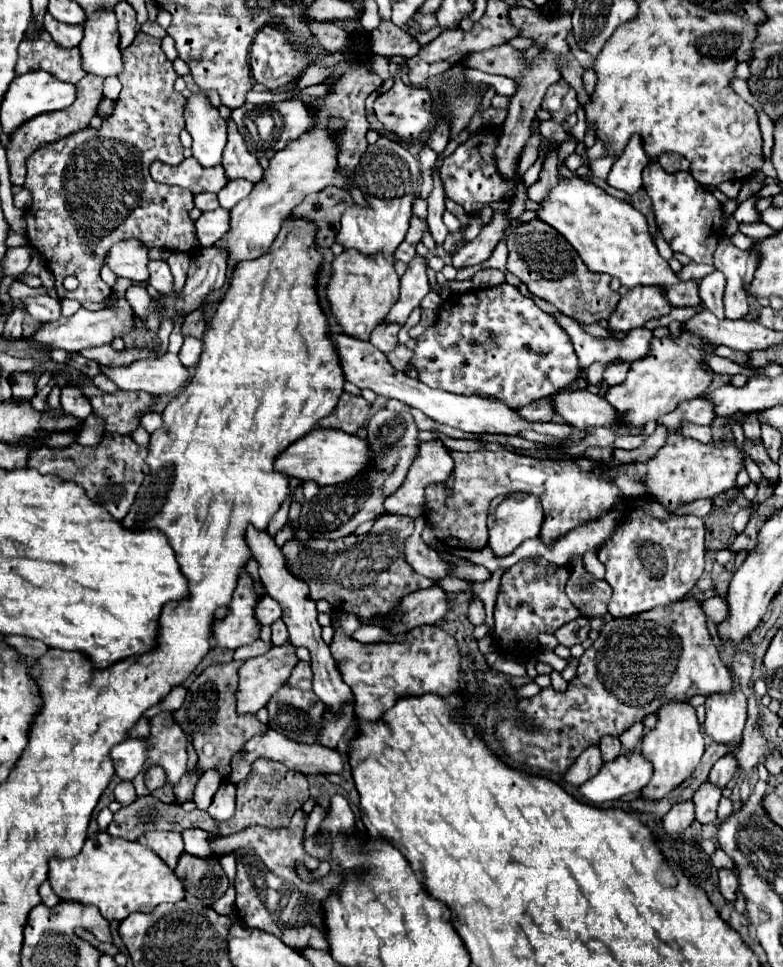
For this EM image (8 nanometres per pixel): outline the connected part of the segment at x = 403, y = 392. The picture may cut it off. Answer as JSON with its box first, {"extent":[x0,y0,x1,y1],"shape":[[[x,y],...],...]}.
{"extent":[330,333,584,443],"shape":[[[330,333],[330,339],[334,341],[336,349],[338,349],[338,357],[340,357],[340,365],[344,369],[344,379],[358,385],[360,389],[372,389],[376,395],[384,395],[384,397],[392,397],[398,399],[410,407],[420,409],[422,413],[426,413],[430,419],[442,423],[442,425],[450,425],[468,433],[506,433],[506,435],[520,435],[528,441],[538,441],[538,443],[556,443],[556,441],[566,441],[566,439],[580,439],[584,437],[582,429],[576,429],[568,423],[558,425],[558,423],[528,423],[520,417],[516,417],[516,413],[506,407],[504,403],[496,403],[496,401],[484,401],[482,397],[466,397],[466,395],[454,395],[454,393],[444,393],[440,389],[432,389],[428,385],[424,385],[418,379],[410,379],[408,375],[404,375],[402,371],[394,369],[390,365],[390,361],[386,359],[384,353],[380,353],[370,341],[360,341],[348,335],[340,335],[340,333]]]}

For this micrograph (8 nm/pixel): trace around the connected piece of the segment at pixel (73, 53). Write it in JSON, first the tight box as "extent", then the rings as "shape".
{"extent":[16,19,86,83],"shape":[[[34,19],[30,21],[24,37],[24,43],[20,43],[18,47],[16,75],[42,69],[68,83],[78,83],[86,75],[80,65],[78,47],[60,49],[60,45],[56,45],[56,41],[48,37],[48,31],[38,27]]]}

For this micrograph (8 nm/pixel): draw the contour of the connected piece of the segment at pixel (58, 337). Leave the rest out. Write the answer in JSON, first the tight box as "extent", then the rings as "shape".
{"extent":[24,277,134,355],"shape":[[[118,277],[113,287],[113,292],[117,294],[116,307],[114,309],[104,309],[104,311],[88,311],[88,309],[78,309],[74,315],[70,317],[58,317],[56,321],[48,321],[42,323],[38,327],[38,331],[30,337],[24,339],[24,343],[28,345],[28,349],[32,353],[40,353],[40,355],[48,355],[54,349],[64,349],[70,353],[78,353],[82,349],[88,347],[100,347],[100,345],[108,345],[114,337],[122,337],[124,333],[128,333],[132,329],[132,319],[134,313],[126,301],[126,289],[132,286],[133,282],[127,278]]]}

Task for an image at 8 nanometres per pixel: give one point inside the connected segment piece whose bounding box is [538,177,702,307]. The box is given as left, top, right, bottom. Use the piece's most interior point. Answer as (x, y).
(612, 237)

